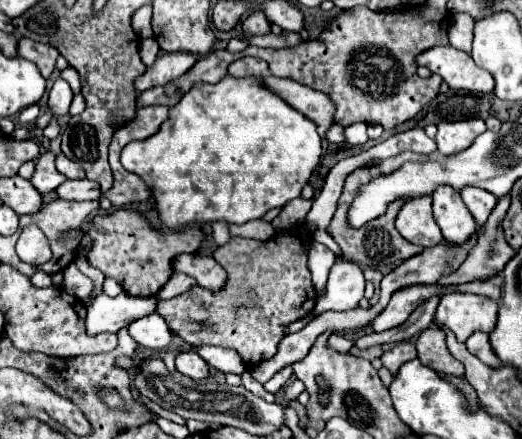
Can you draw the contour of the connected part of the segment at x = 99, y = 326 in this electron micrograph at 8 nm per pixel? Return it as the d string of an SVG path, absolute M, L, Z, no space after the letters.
M121 292L119 296L111 298L107 294L95 296L91 304L87 306L87 332L99 334L99 332L119 332L123 326L131 324L131 320L143 318L147 314L153 314L157 310L157 296L129 296L127 292Z

